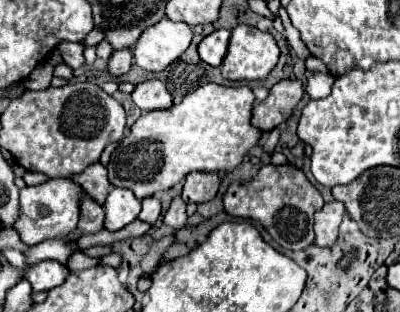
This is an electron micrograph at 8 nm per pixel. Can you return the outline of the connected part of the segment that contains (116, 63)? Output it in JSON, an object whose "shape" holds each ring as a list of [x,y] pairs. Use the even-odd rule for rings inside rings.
{"shape":[[[125,49],[125,51],[115,51],[109,59],[109,73],[113,75],[123,75],[131,69],[133,65],[133,53],[131,49]]]}

